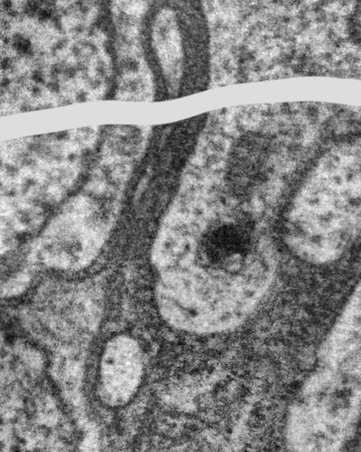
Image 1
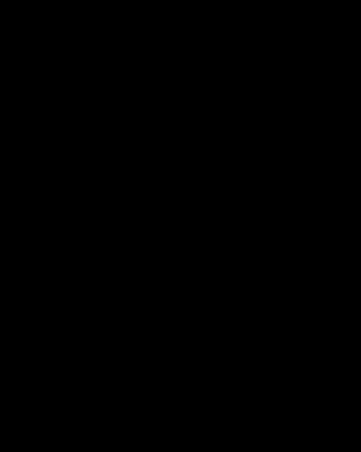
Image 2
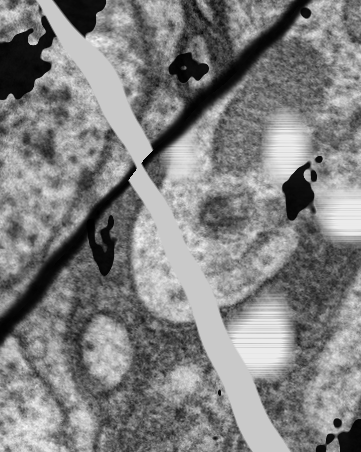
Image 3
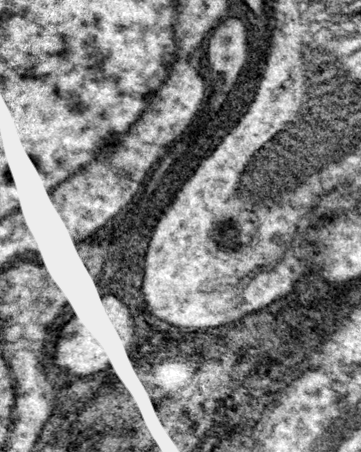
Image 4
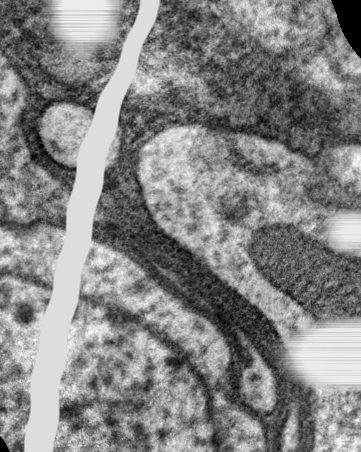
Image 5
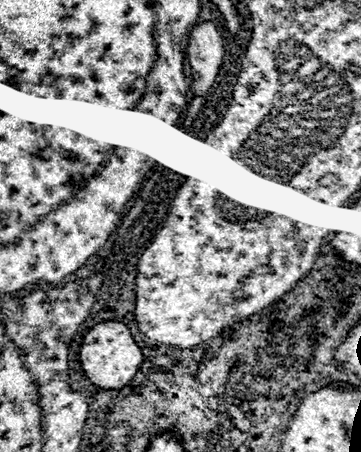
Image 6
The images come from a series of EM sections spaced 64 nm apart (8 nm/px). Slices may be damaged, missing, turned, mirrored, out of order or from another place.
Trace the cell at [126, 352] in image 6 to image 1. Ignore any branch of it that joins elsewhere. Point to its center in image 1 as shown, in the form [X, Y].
[121, 371]

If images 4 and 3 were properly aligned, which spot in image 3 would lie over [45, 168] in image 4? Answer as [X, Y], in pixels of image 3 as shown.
[30, 230]

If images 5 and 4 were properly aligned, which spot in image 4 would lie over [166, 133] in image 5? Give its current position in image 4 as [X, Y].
[181, 322]

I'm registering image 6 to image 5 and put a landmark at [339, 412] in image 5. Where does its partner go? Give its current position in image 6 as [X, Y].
[270, 2]

